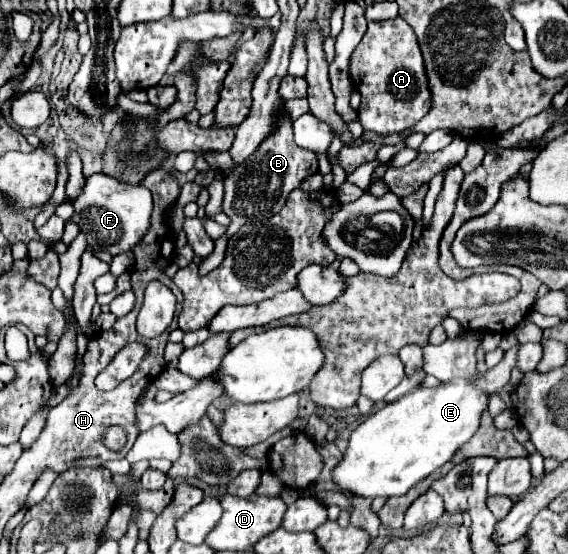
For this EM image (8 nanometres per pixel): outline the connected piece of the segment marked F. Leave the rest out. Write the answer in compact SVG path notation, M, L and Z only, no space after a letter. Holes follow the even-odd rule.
M96 173L86 179L84 193L74 201L76 215L74 221L86 231L88 245L92 249L102 249L110 255L120 255L130 251L150 229L152 217L152 195L142 185L128 185L110 175ZM130 205L130 207L128 207Z

